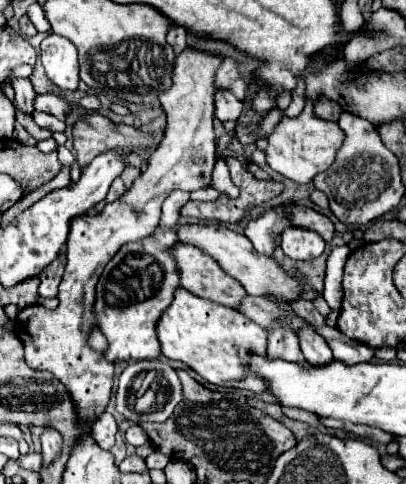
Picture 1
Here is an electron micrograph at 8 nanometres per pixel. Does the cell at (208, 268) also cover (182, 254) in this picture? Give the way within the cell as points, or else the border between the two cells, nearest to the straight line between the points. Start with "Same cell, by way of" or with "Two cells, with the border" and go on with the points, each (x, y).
Same cell, by way of (195, 267)

